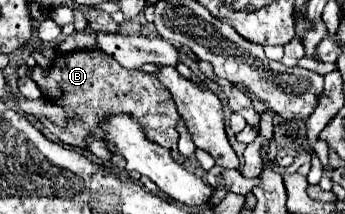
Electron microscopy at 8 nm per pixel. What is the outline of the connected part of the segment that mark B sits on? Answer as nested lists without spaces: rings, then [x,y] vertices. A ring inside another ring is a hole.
[[[77,50],[77,52],[67,52],[67,54],[63,54],[63,58],[55,60],[55,64],[47,76],[42,67],[35,65],[32,68],[31,78],[41,86],[41,90],[45,92],[45,96],[51,102],[61,104],[69,112],[67,128],[63,128],[63,130],[45,118],[39,118],[47,126],[47,130],[51,134],[55,134],[63,144],[85,148],[87,132],[95,132],[97,136],[101,136],[99,122],[105,114],[129,112],[143,124],[149,140],[167,148],[171,152],[173,160],[177,160],[179,164],[185,162],[185,158],[177,150],[177,140],[179,140],[177,122],[181,116],[175,110],[171,94],[165,92],[165,88],[161,88],[161,84],[157,84],[157,80],[153,80],[153,74],[131,72],[131,70],[123,68],[113,56],[109,56],[101,50]],[[73,112],[75,112],[77,122],[71,120]]]

